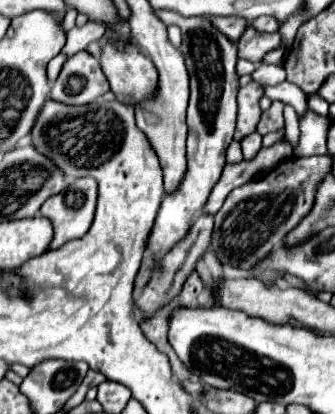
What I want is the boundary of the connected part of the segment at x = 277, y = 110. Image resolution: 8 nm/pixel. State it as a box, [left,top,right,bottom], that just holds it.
[257,100,285,136]

